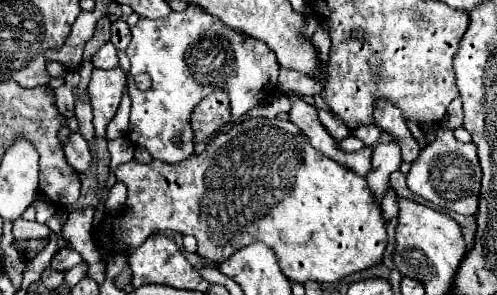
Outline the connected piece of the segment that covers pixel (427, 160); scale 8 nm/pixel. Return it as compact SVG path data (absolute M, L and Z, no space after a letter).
M440 127L436 131L436 141L422 149L418 159L412 163L412 169L408 173L408 187L412 193L424 197L426 201L462 213L462 215L474 215L478 207L478 195L480 195L480 165L476 155L474 143L458 143L450 129Z

